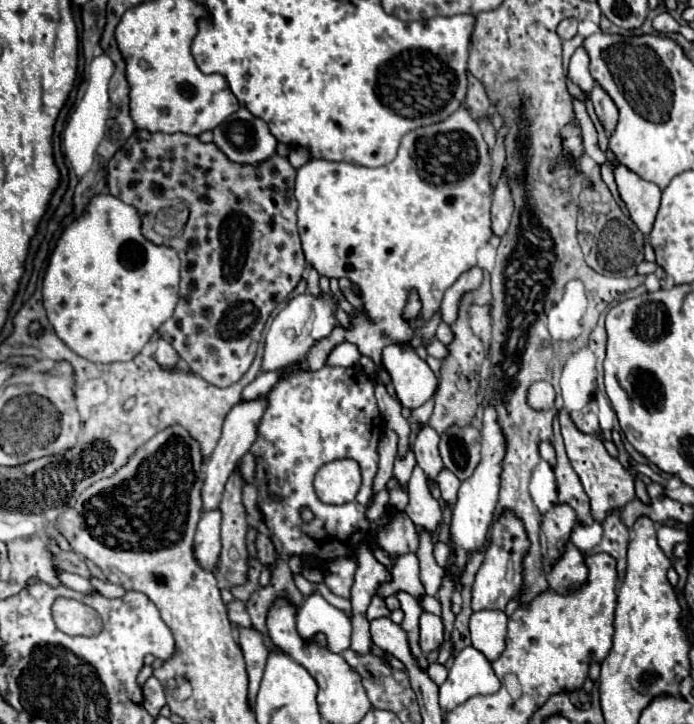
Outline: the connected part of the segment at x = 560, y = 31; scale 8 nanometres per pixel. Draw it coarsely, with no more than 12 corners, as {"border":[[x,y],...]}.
{"border":[[563,19],[557,27],[561,39],[577,33],[577,19]]}

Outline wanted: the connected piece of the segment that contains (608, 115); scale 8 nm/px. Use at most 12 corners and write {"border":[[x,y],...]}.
{"border":[[591,91],[597,119],[609,139],[617,125],[617,107],[601,91]]}

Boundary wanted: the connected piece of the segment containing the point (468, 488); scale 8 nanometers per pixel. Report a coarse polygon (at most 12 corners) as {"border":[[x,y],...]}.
{"border":[[483,411],[481,463],[461,483],[451,519],[455,555],[483,545],[497,503],[505,439]]}

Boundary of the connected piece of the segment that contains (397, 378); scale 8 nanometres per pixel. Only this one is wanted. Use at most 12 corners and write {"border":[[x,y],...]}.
{"border":[[385,347],[397,399],[415,409],[437,377],[411,347]]}

